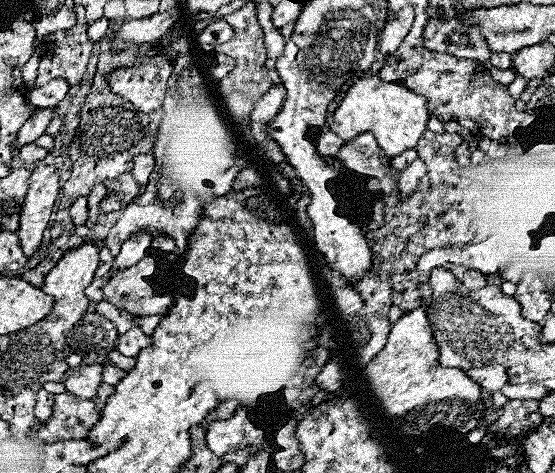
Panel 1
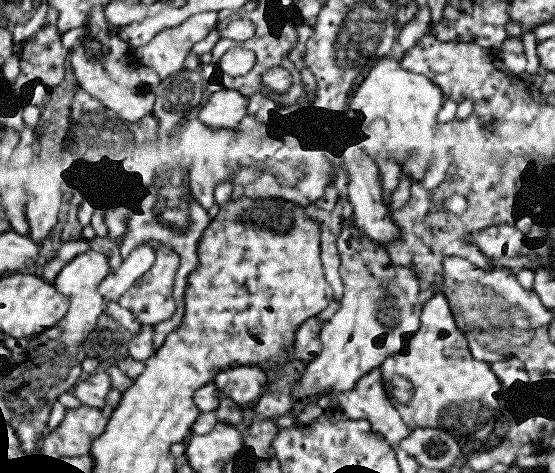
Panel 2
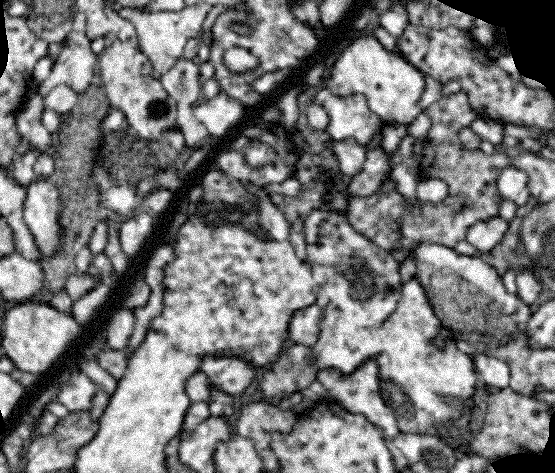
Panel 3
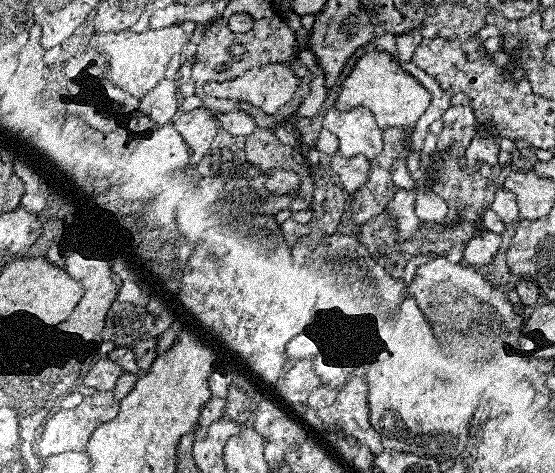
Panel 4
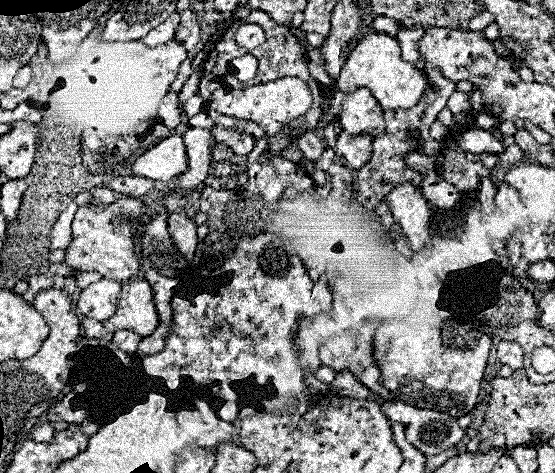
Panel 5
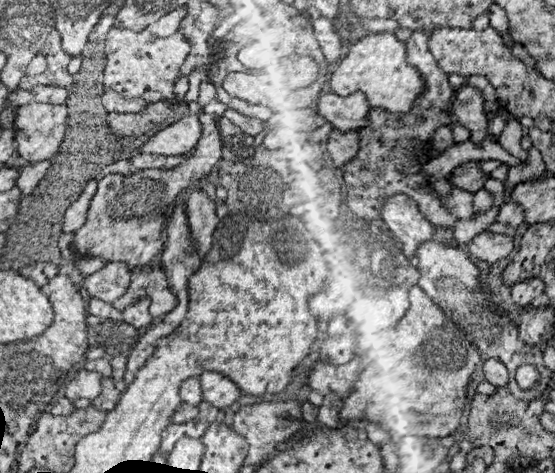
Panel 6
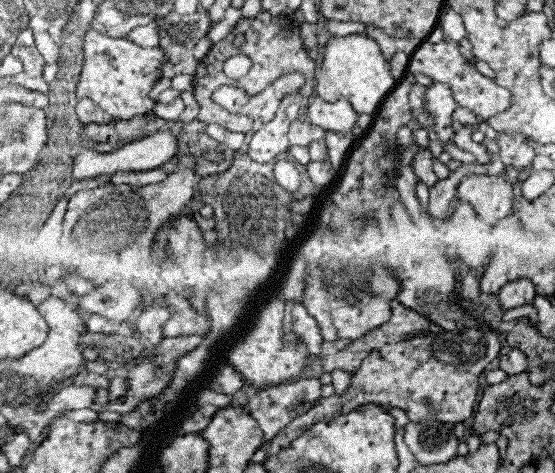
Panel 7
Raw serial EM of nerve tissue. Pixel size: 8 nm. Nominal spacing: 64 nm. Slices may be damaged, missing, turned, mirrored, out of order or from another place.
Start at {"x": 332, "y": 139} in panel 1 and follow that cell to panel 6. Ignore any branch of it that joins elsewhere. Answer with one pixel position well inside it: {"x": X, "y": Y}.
{"x": 318, "y": 136}

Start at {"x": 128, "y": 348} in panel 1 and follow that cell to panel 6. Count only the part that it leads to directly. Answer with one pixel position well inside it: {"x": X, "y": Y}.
{"x": 137, "y": 316}

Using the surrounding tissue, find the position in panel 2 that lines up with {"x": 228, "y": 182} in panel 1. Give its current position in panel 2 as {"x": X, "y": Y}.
{"x": 229, "y": 191}

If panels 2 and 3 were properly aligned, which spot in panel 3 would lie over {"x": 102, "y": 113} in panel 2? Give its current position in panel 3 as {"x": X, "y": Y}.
{"x": 125, "y": 129}

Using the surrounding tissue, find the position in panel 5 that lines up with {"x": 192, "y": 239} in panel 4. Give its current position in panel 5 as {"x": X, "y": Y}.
{"x": 189, "y": 243}

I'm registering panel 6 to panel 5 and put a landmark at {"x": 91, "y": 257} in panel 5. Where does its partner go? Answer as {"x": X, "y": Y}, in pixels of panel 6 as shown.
{"x": 108, "y": 238}

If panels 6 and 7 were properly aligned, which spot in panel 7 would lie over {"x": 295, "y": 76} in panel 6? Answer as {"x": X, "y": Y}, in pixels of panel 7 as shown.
{"x": 290, "y": 88}

